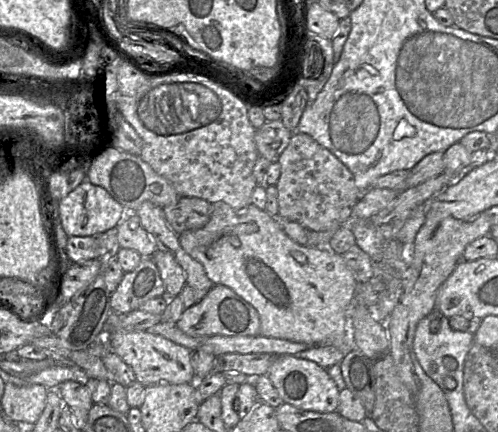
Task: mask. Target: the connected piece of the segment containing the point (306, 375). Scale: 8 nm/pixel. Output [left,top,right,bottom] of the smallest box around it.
[267,355,340,413]

